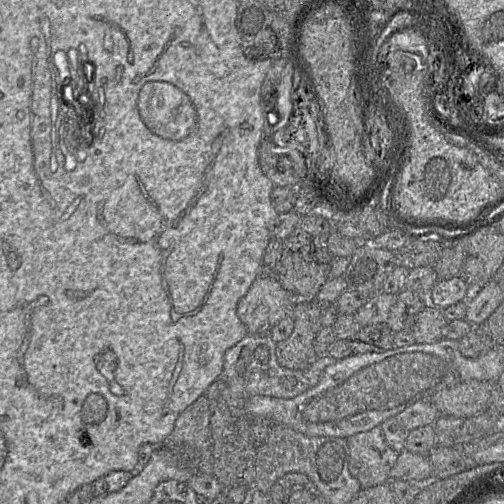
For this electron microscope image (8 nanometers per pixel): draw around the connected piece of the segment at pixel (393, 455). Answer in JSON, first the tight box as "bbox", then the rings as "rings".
{"bbox":[346,426,399,489],"rings":[[[381,426],[352,435],[346,441],[349,448],[349,471],[360,482],[363,489],[390,483],[390,471],[399,453],[387,444]]]}

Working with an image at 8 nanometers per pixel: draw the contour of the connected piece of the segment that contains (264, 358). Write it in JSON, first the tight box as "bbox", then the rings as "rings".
{"bbox":[224,334,337,399],"rings":[[[250,334],[227,349],[224,354],[224,379],[232,393],[248,399],[253,396],[268,396],[281,399],[292,399],[315,387],[325,369],[337,362],[334,357],[324,354],[306,370],[290,370],[282,367],[276,358],[276,342],[269,334]]]}

